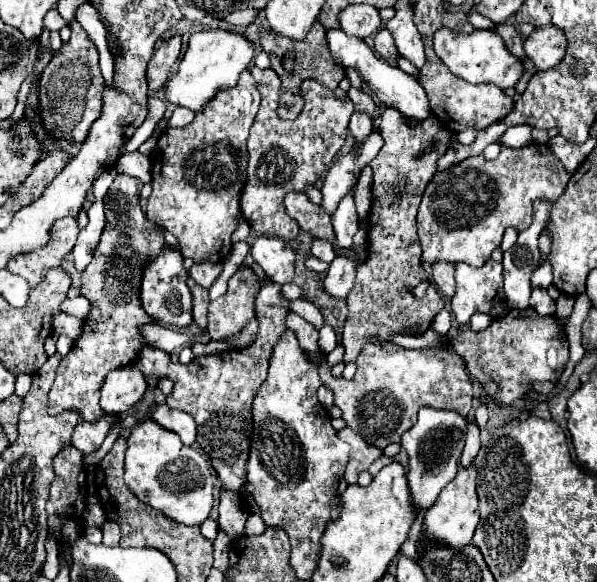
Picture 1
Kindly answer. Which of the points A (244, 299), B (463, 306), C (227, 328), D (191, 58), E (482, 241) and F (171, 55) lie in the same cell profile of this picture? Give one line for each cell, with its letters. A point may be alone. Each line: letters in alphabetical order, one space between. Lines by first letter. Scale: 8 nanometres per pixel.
A C
B
D
E
F

